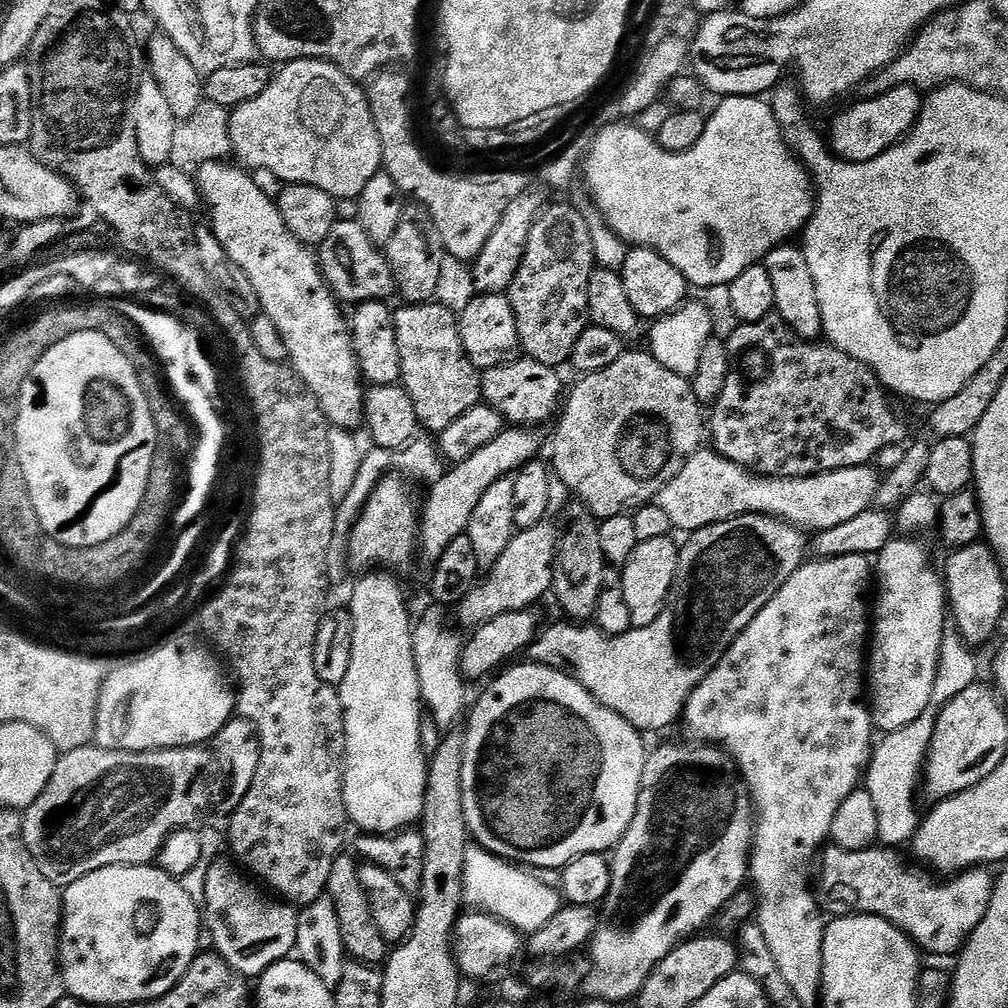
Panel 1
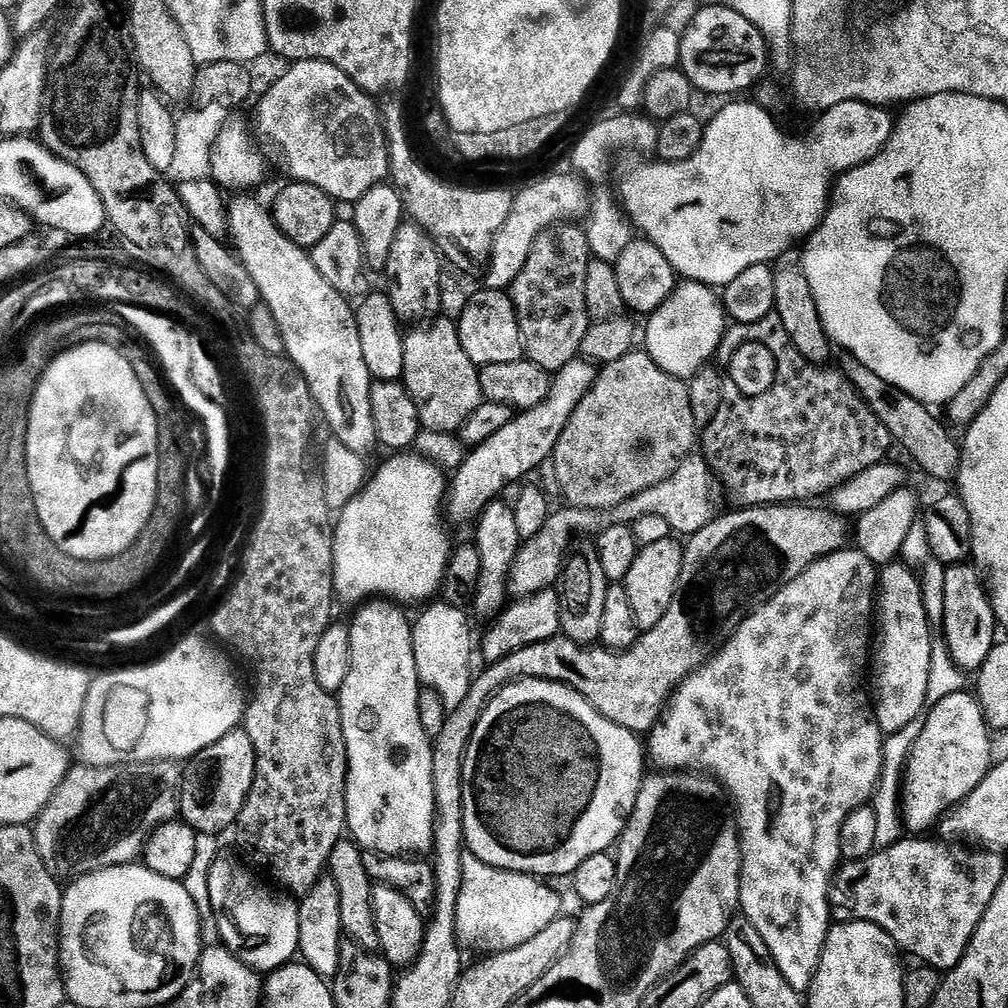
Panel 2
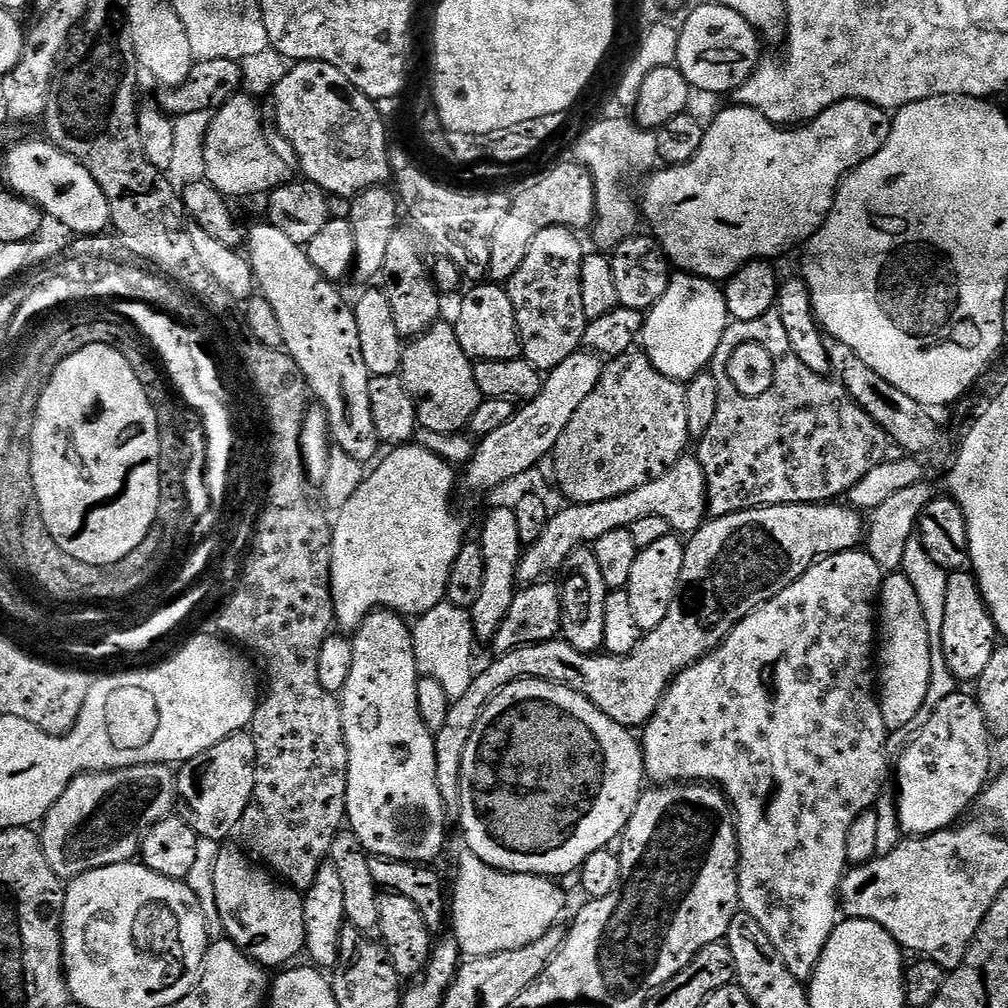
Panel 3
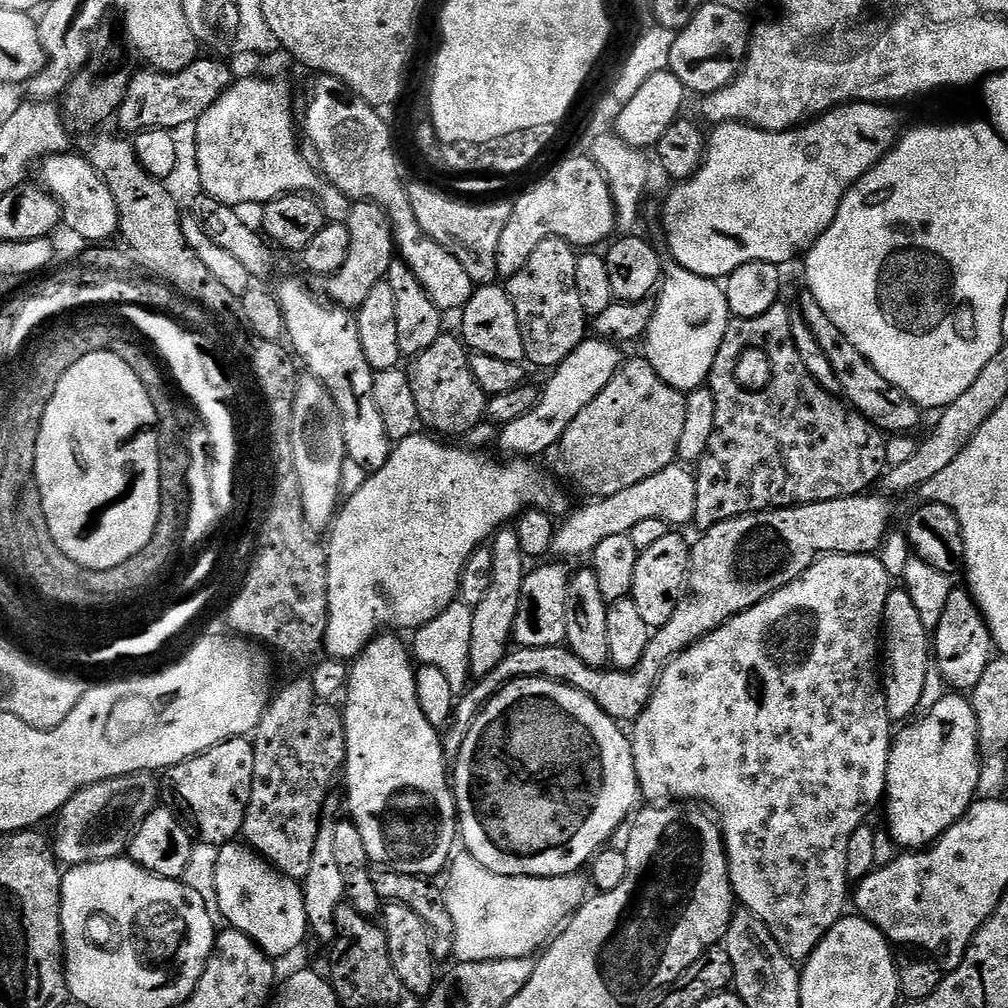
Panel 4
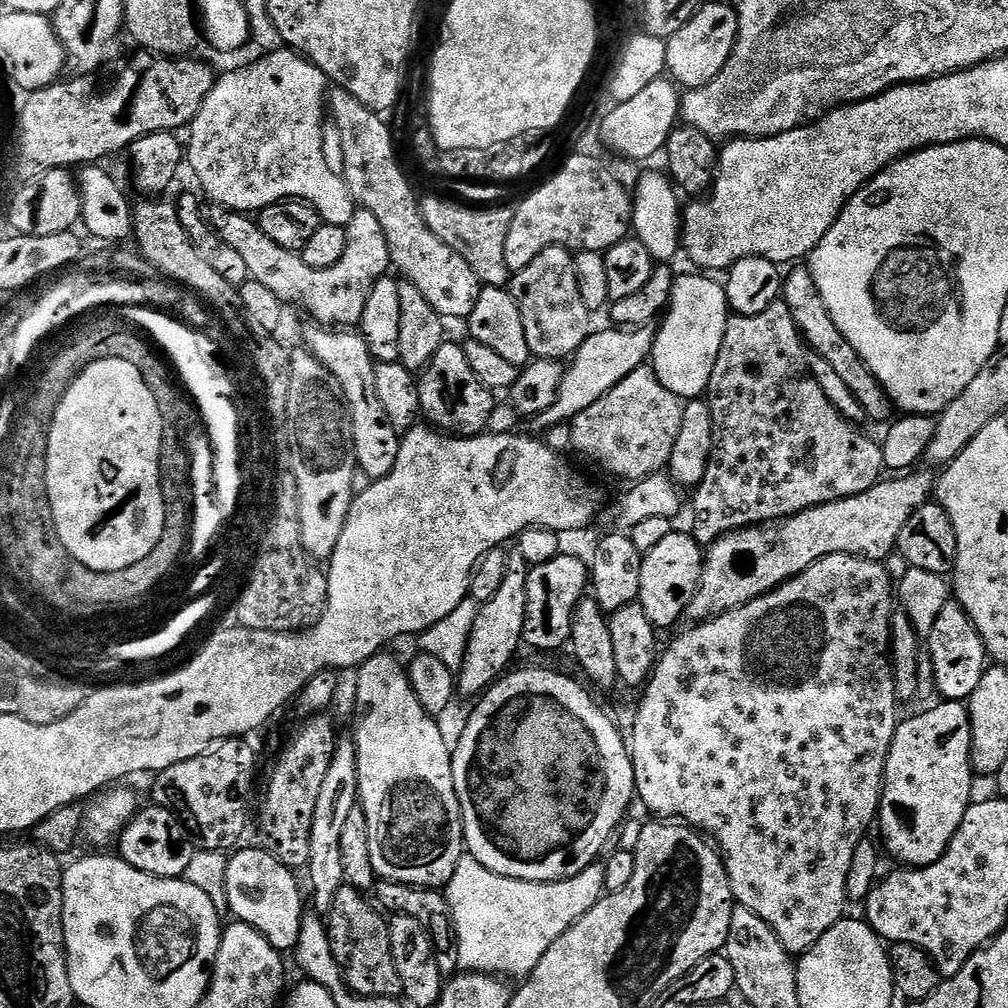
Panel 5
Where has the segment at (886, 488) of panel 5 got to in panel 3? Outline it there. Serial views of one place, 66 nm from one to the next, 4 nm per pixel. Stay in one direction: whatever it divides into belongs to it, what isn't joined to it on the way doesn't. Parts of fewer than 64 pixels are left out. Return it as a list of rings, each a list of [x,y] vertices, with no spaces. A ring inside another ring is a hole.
[[[840,502],[751,508],[717,520],[709,519],[701,524],[697,532],[691,533],[684,544],[678,590],[670,602],[670,611],[664,615],[662,622],[656,624],[655,630],[641,635],[638,646],[629,656],[585,654],[574,650],[574,646],[570,646],[570,642],[562,638],[547,640],[541,644],[527,644],[518,650],[497,655],[493,664],[486,665],[481,672],[479,669],[473,675],[466,694],[452,701],[450,714],[446,714],[442,730],[434,733],[436,781],[438,794],[445,809],[456,810],[460,807],[462,754],[466,754],[466,742],[470,742],[470,734],[474,734],[474,726],[484,707],[506,686],[519,680],[548,680],[552,684],[561,684],[570,690],[581,692],[591,704],[602,710],[602,714],[606,714],[606,718],[618,722],[623,728],[643,729],[654,714],[658,702],[664,697],[664,691],[679,672],[686,670],[691,664],[696,664],[703,656],[709,656],[732,633],[734,626],[738,626],[738,622],[742,622],[756,608],[761,608],[767,600],[786,590],[786,586],[802,578],[802,574],[806,574],[810,565],[824,559],[825,556],[859,549],[865,536],[865,517],[857,509]]]

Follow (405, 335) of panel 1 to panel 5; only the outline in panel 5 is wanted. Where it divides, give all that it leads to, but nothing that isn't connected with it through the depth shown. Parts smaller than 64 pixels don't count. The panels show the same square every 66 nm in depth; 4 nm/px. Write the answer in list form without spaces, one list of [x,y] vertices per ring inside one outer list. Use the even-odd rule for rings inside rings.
[[[444,343],[430,358],[427,368],[419,373],[420,411],[431,427],[458,437],[478,436],[487,429],[490,414],[496,409],[497,397],[478,382],[470,362],[466,362],[463,347]]]

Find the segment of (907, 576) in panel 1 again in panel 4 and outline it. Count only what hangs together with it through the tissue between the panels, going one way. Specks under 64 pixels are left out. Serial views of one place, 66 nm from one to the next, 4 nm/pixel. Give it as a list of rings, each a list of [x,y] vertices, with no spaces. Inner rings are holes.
[[[900,586],[893,587],[886,598],[882,629],[882,656],[882,683],[888,716],[893,722],[907,721],[921,711],[920,703],[923,702],[924,691],[928,688],[930,634],[926,626],[922,626],[922,618],[918,615],[918,609],[910,599],[910,594]]]

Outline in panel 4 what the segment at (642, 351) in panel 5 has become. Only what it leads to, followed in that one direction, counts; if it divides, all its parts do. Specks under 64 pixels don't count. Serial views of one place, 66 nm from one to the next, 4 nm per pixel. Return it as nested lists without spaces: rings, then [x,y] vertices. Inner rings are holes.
[[[586,338],[576,347],[574,354],[566,358],[551,373],[552,376],[540,388],[540,397],[530,410],[530,414],[522,414],[522,418],[514,418],[514,422],[503,425],[498,432],[498,445],[508,458],[536,458],[543,452],[557,447],[564,436],[566,426],[606,390],[606,382],[614,378],[622,363],[621,349],[617,345],[599,338]]]

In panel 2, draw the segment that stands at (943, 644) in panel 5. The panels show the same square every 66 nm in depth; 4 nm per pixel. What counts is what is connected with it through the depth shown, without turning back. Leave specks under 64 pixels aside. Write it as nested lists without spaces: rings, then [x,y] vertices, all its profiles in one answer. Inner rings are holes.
[[[971,563],[945,567],[946,586],[942,586],[944,637],[954,662],[965,673],[975,673],[990,658],[990,650],[998,643],[998,625],[992,609],[992,598],[983,575]]]

